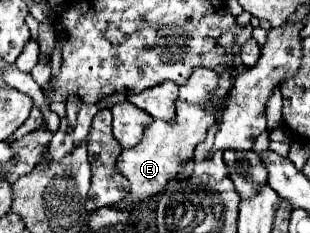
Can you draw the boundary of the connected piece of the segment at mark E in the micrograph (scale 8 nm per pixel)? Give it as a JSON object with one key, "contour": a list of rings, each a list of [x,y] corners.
{"contour":[[[178,100],[176,102],[176,124],[154,120],[148,126],[148,130],[138,146],[134,146],[130,150],[122,150],[120,158],[116,158],[116,170],[124,178],[128,178],[130,190],[128,190],[126,198],[112,208],[130,210],[134,204],[140,204],[140,202],[160,194],[164,190],[164,186],[178,176],[182,164],[194,158],[196,144],[204,142],[206,130],[214,124],[216,124],[216,118],[212,112],[206,112],[200,106],[190,106],[190,104]]]}

